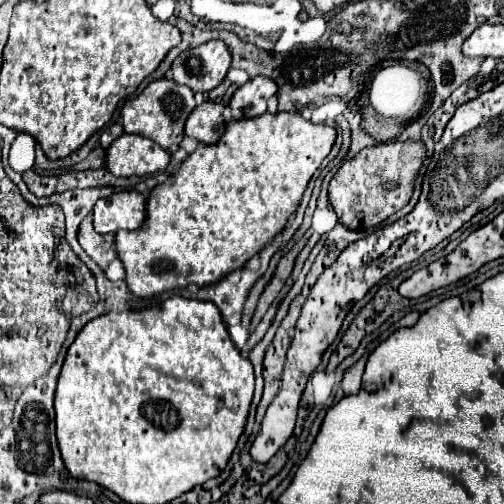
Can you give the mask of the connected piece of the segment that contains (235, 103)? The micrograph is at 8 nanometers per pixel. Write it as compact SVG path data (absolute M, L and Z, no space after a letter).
M265 76L249 80L231 96L229 110L233 120L255 118L267 112L267 100L277 94L277 84Z

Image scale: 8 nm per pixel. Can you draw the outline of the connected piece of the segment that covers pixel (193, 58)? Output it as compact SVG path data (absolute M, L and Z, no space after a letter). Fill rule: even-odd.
M211 40L197 48L181 52L173 62L173 82L189 86L193 92L217 88L231 66L231 54L225 42Z

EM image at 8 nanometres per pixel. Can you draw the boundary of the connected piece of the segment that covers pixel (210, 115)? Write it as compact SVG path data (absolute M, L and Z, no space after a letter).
M205 102L197 106L185 124L185 134L203 144L215 144L225 132L225 106L221 102Z

